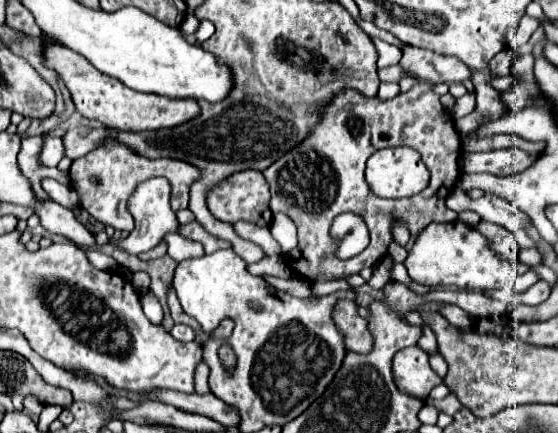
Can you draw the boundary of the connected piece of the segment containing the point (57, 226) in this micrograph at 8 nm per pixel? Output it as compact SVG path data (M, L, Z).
M47 202L47 204L35 204L35 214L41 216L41 226L47 228L49 232L63 234L65 238L81 246L95 246L93 234L87 228L83 228L83 224L75 218L71 208Z

